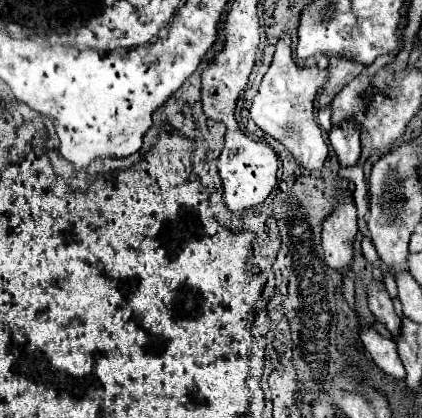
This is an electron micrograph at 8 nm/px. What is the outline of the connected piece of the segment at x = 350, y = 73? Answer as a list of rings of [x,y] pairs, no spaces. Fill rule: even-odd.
[[[331,57],[329,67],[327,67],[329,79],[327,79],[325,89],[319,95],[319,105],[317,107],[325,109],[333,101],[333,97],[339,93],[339,89],[343,89],[351,79],[355,79],[363,69],[365,69],[363,65],[355,65],[347,59],[343,59],[343,57]]]

